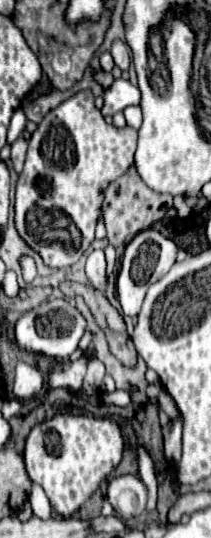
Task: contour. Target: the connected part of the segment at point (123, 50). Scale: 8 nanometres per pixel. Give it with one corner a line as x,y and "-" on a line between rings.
116,39
116,41
112,43
110,53
112,53
112,57
114,57
114,63
116,63
122,71
126,71
128,65
130,65
130,49
128,49
128,45
126,45
122,39

